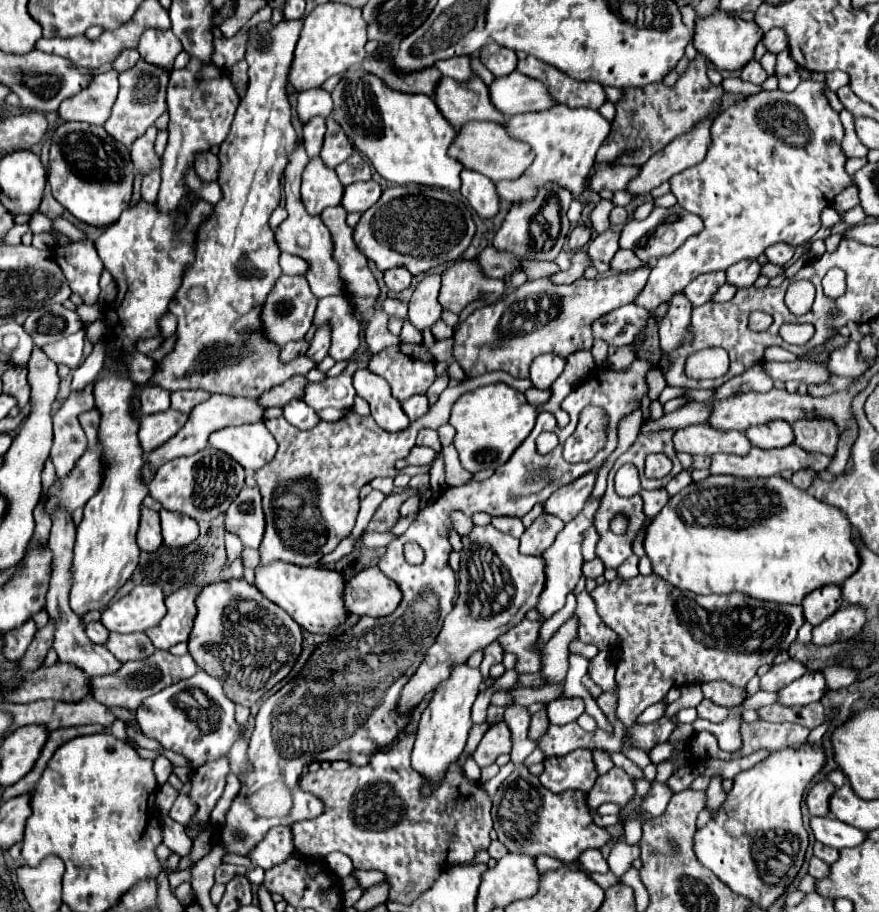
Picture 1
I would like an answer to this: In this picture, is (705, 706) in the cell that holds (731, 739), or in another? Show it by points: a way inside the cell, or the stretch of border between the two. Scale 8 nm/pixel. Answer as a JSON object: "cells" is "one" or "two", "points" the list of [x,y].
{"cells":"two","points":[[698,718],[706,719],[707,721],[711,721],[711,723],[722,723],[723,721],[725,721],[725,719],[727,719],[727,717],[732,712]]}

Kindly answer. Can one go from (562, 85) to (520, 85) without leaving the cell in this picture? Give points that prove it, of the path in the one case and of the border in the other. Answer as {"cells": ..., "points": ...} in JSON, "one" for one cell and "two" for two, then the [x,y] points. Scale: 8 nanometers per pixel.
{"cells":"two","points":[[517,70],[547,85],[556,104]]}

